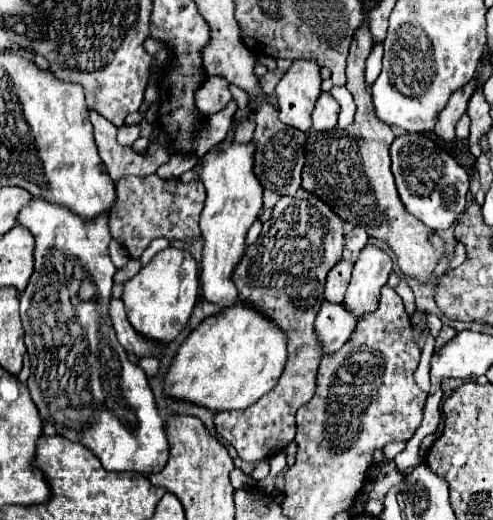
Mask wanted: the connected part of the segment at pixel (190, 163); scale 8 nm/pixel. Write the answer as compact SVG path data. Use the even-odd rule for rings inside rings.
M176 154L176 156L172 156L172 162L160 166L160 170L158 170L156 174L158 174L160 178L172 178L172 176L178 178L182 172L194 168L196 162L198 162L196 156L192 156L192 158L178 158L178 154Z

